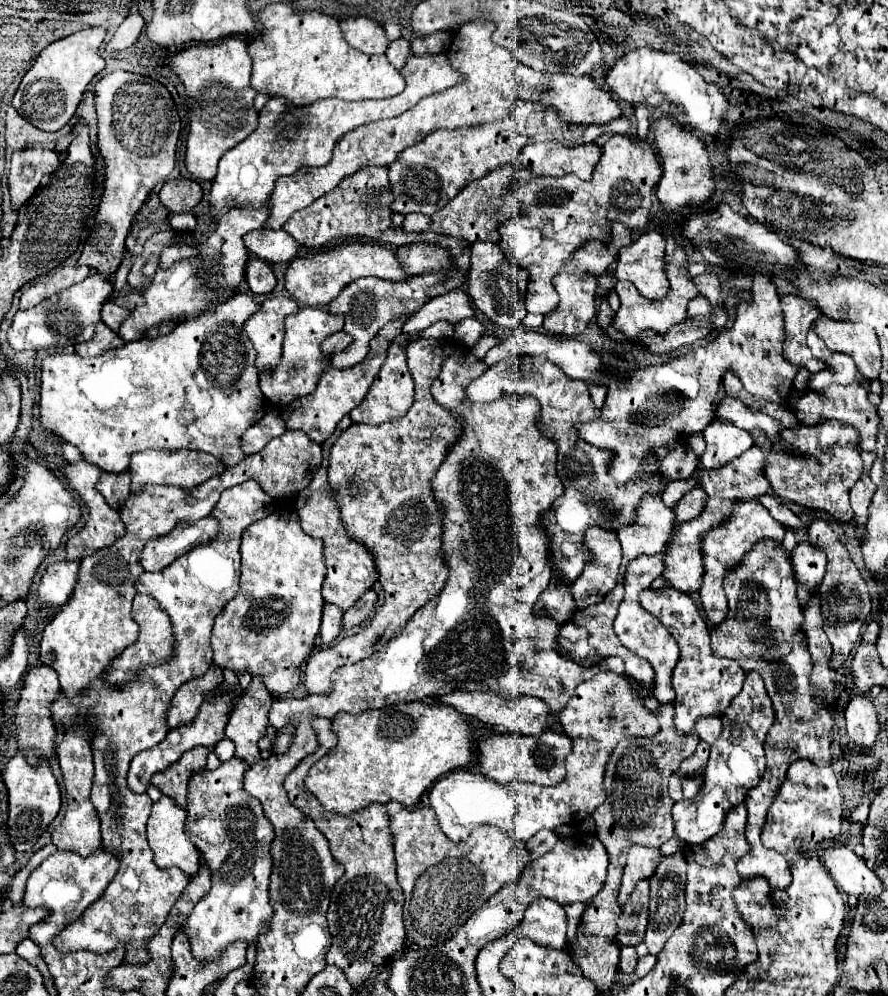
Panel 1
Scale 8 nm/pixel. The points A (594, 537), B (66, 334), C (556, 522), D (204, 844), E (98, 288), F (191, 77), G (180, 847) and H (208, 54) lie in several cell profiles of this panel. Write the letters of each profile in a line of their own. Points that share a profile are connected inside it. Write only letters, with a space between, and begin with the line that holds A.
A
B E
C
D
F H
G

